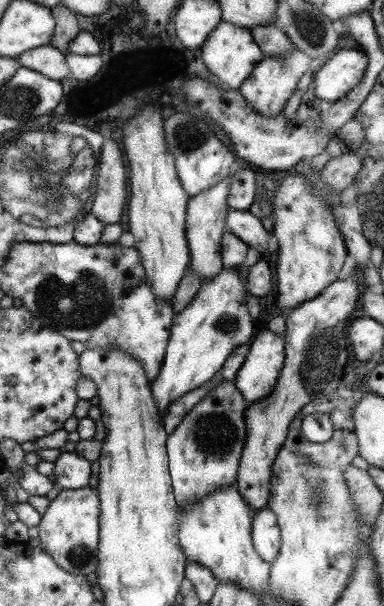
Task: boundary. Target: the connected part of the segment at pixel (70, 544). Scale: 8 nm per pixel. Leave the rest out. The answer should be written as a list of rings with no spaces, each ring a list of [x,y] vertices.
[[[89,486],[71,490],[61,489],[57,496],[49,501],[49,506],[45,513],[41,515],[40,523],[37,525],[40,549],[52,558],[52,561],[66,573],[87,576],[96,571],[97,547],[98,547],[98,516],[99,503],[96,489]]]

